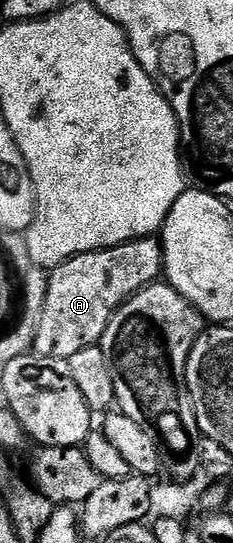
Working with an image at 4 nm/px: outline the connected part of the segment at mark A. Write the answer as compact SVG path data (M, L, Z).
M154 236L138 238L135 242L125 242L119 246L84 252L80 256L69 258L50 274L48 300L44 300L44 316L40 316L40 328L36 332L33 353L69 360L83 348L99 345L114 313L133 294L140 292L150 283L159 281L162 273L162 243Z

